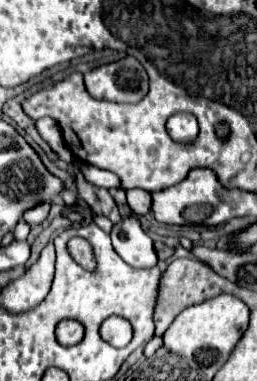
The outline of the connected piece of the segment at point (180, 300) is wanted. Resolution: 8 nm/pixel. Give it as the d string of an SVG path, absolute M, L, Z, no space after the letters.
M195 258L173 260L169 264L169 268L163 272L163 278L161 278L161 296L157 298L157 308L155 308L155 324L157 324L155 334L161 336L181 310L185 310L187 306L203 302L205 294L207 294L207 284L221 284L223 292L231 292L229 290L231 282L223 280L223 278L217 278L217 272L209 264L205 264L201 260L195 260Z

